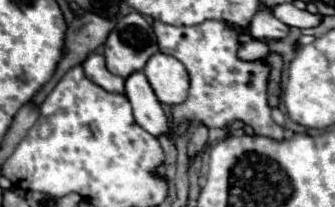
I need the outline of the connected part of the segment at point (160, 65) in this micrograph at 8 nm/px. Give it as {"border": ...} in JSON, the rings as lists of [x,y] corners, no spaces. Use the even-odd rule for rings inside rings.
{"border":[[[153,54],[153,58],[149,58],[149,62],[143,68],[143,74],[147,76],[155,96],[159,98],[161,104],[183,104],[189,92],[189,74],[185,70],[185,66],[169,56],[169,54]]]}

